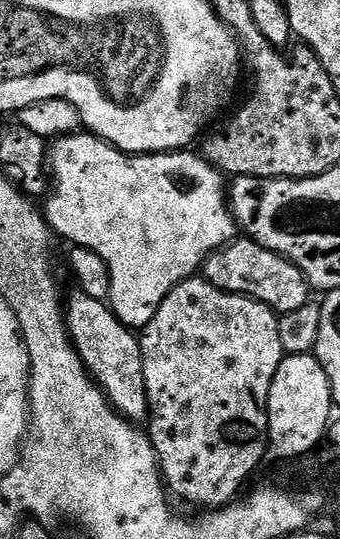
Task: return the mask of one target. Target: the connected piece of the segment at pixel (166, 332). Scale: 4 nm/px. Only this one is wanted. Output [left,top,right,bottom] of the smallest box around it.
[139,280,285,510]

